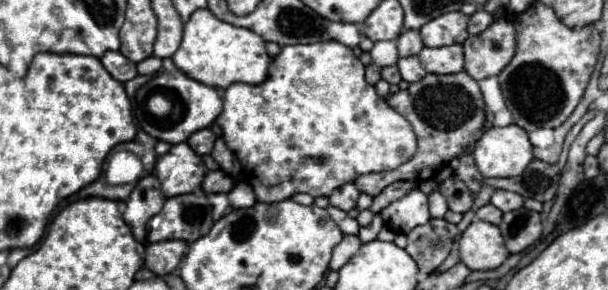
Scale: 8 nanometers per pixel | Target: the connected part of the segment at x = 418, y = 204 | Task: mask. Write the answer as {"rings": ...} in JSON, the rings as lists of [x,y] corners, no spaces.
{"rings":[[[412,190],[404,198],[392,202],[380,212],[382,220],[394,230],[396,234],[408,234],[412,228],[422,226],[430,220],[428,212],[428,196],[420,190]]]}

